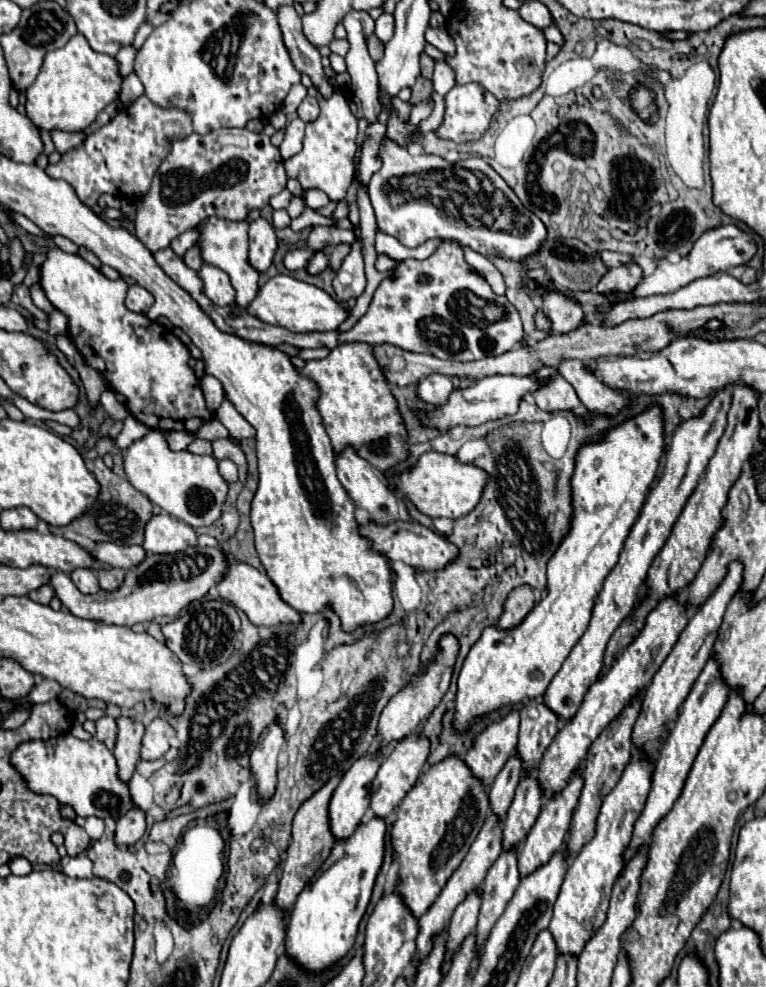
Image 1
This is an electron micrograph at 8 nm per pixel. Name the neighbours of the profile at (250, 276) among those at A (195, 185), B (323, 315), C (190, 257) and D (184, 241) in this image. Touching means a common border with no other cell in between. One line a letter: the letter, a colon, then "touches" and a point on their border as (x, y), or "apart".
A: touches (221, 218)
B: touches (253, 298)
C: touches (200, 253)
D: touches (198, 234)

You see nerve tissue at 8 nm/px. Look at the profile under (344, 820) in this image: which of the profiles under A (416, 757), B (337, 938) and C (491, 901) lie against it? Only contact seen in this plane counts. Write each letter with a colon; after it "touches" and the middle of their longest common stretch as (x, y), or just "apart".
A: touches (372, 781)
B: touches (350, 835)
C: apart

